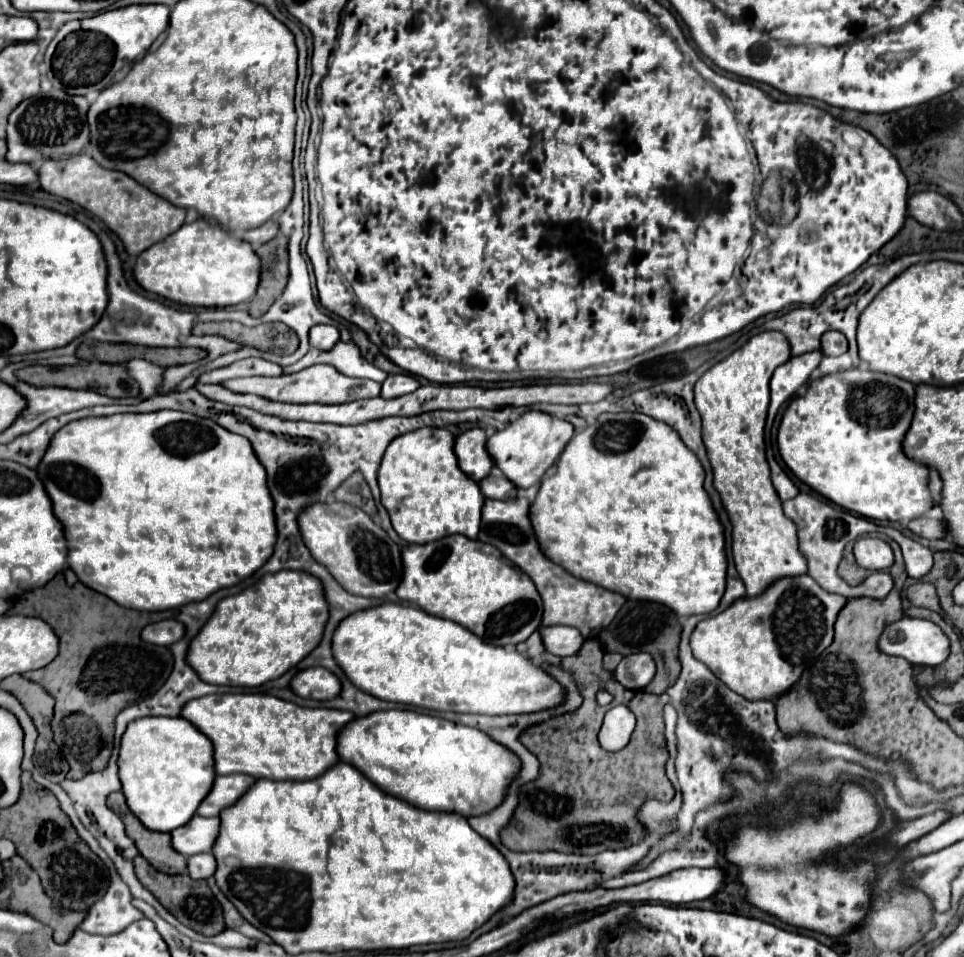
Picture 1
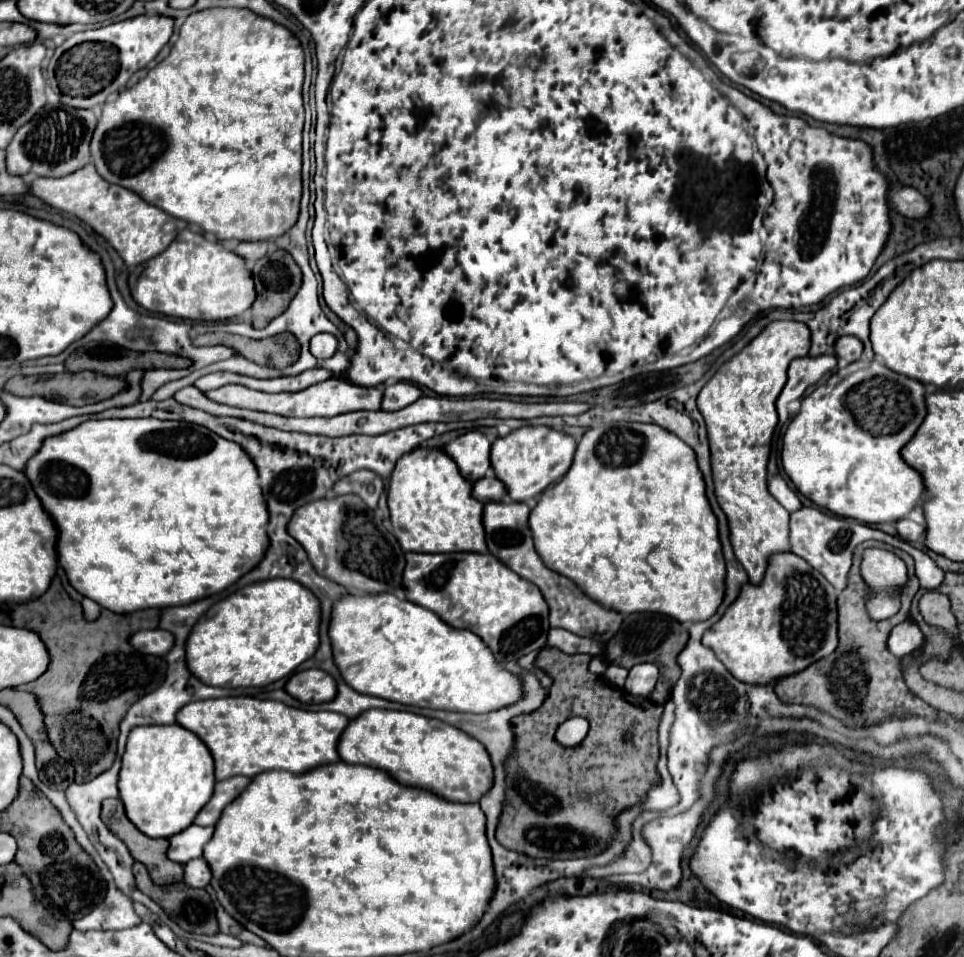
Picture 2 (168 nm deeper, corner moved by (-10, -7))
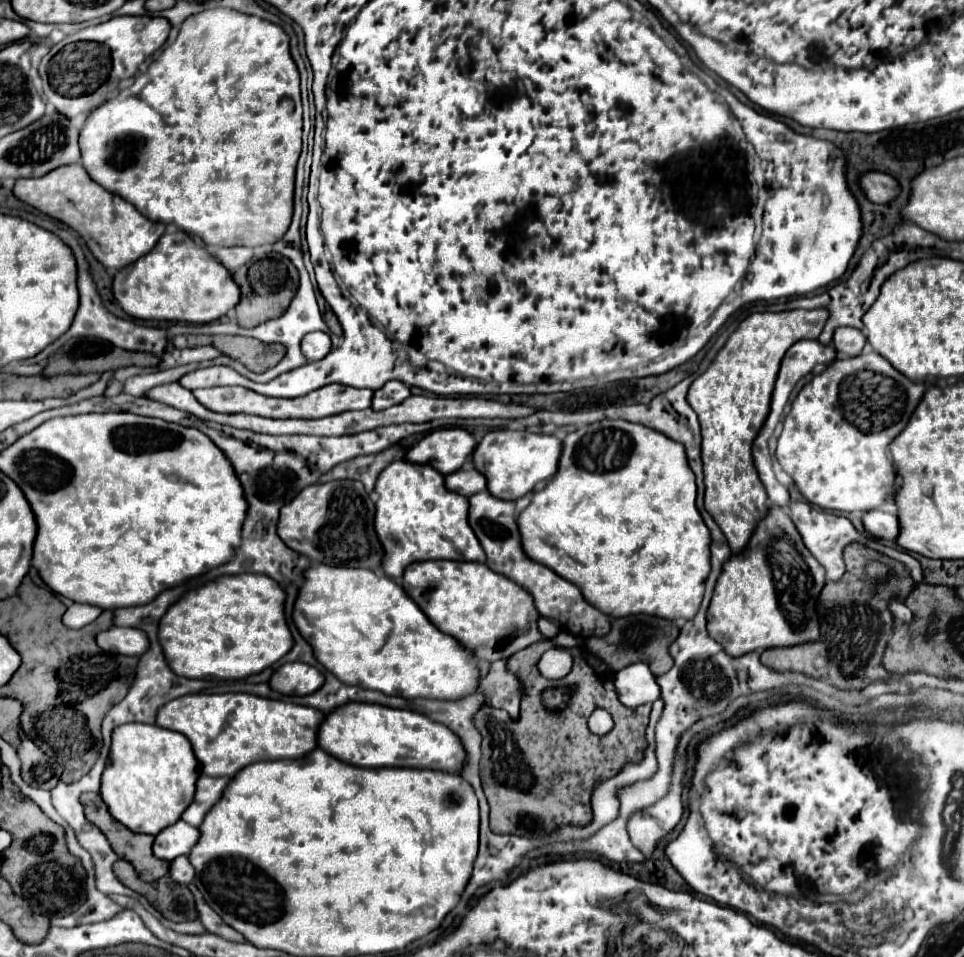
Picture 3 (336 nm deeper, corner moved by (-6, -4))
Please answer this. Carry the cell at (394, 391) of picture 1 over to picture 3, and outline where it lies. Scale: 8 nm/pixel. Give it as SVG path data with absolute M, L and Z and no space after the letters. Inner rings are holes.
M390 380L380 390L374 392L372 408L374 410L384 410L384 408L390 408L390 406L396 406L396 404L404 402L408 396L410 396L410 388L404 382Z

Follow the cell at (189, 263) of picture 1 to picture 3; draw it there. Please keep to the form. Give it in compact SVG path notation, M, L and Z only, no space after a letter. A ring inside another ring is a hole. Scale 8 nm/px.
M182 230L170 234L166 232L158 240L154 250L138 258L126 270L122 268L114 276L112 294L116 302L122 306L122 310L136 320L166 320L166 322L190 322L190 324L214 322L228 310L232 310L240 300L240 288L234 284L228 270L224 266L218 266L216 258L210 256L202 246L196 246L192 238Z

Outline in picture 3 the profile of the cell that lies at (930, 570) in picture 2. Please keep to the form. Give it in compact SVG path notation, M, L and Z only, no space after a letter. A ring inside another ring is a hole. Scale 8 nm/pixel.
M790 502L788 506L788 512L790 512L790 518L792 522L796 524L798 532L802 534L802 540L806 544L806 548L814 554L814 558L826 568L826 580L840 580L846 572L846 566L844 566L844 560L842 560L842 552L848 544L852 542L860 542L860 544L866 544L868 548L874 548L898 562L902 562L908 570L910 570L910 576L914 582L922 582L922 570L920 570L920 562L916 558L912 558L908 552L902 552L902 550L896 550L896 548L888 548L888 546L882 546L876 538L870 538L866 534L860 534L854 530L852 522L848 518L842 518L842 516L834 516L834 514L828 514L828 512L822 512L814 506L810 506L808 502Z

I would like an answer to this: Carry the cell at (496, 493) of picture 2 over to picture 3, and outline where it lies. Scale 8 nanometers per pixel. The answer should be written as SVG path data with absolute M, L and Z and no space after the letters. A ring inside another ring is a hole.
M468 460L462 470L456 470L454 474L446 476L446 488L468 498L476 492L486 490L486 478L474 468L472 460Z

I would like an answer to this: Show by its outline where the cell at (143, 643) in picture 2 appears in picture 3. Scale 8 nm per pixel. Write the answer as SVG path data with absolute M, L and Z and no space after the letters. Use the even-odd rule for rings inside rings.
M108 628L96 634L96 646L108 654L140 656L148 648L148 638L138 628Z

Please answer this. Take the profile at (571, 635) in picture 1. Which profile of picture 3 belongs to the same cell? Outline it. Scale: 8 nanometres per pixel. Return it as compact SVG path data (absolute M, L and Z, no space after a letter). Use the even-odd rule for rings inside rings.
M540 618L538 620L538 630L540 630L540 634L544 636L544 638L554 638L558 632L560 632L560 628L558 626L554 626L550 620L546 620L546 618Z

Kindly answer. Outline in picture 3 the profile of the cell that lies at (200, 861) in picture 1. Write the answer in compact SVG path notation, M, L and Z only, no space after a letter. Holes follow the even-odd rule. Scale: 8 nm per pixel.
M178 856L170 862L170 876L178 884L190 884L194 880L194 868L186 856Z

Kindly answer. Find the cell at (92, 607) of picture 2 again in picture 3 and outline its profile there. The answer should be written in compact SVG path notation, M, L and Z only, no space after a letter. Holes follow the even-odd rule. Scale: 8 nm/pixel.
M72 604L66 614L64 614L64 624L68 628L84 628L88 626L90 622L94 622L98 616L100 616L100 608L98 606L90 606L90 604Z

